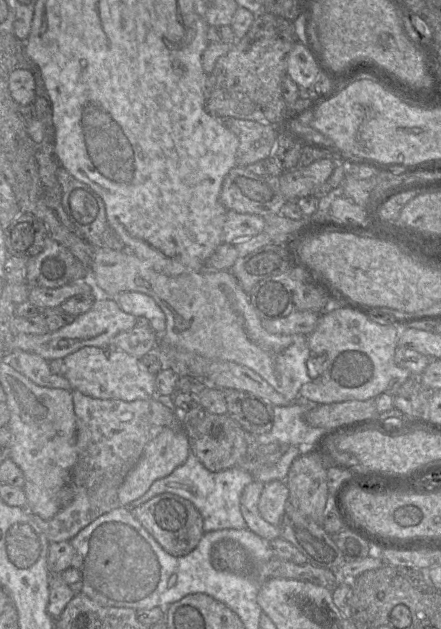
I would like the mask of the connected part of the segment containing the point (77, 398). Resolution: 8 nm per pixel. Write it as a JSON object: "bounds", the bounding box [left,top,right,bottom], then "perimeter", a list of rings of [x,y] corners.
{"bounds":[32,390,180,542],"perimeter":[[[72,390],[72,397],[77,448],[77,461],[71,475],[72,500],[49,520],[32,515],[49,542],[69,541],[96,518],[120,507],[118,490],[146,445],[165,429],[180,427],[179,413],[171,411],[155,398],[132,402],[102,400],[78,390]]]}

